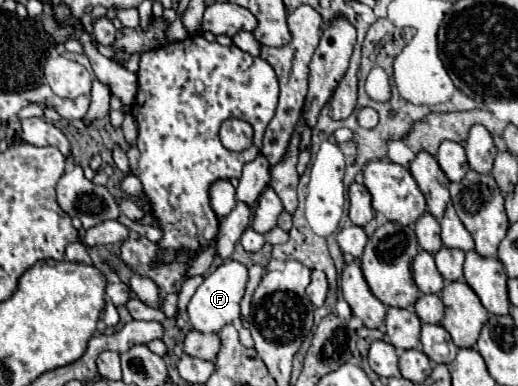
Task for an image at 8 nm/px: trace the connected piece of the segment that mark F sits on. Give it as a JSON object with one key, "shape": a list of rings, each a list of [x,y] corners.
{"shape":[[[224,260],[214,272],[204,276],[204,282],[198,286],[196,294],[188,302],[188,320],[190,326],[202,334],[218,334],[226,324],[232,324],[240,318],[240,300],[248,282],[248,268],[234,260]]]}

